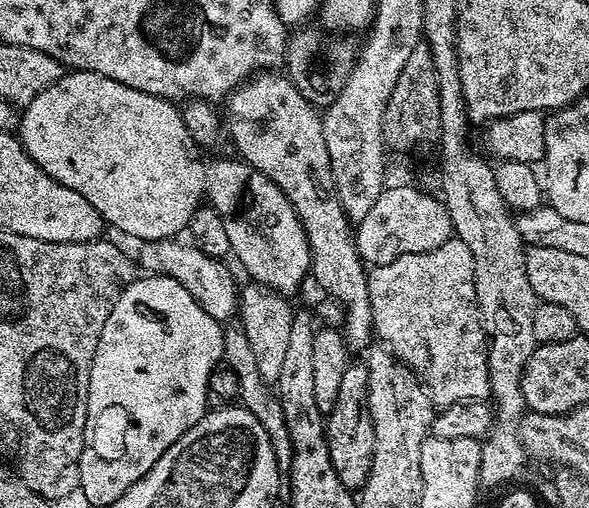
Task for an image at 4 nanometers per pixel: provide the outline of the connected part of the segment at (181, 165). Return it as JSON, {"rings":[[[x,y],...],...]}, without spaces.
{"rings":[[[71,69],[60,77],[59,82],[49,85],[49,89],[37,93],[37,97],[33,97],[33,101],[29,101],[26,107],[22,108],[17,134],[20,141],[23,142],[23,148],[29,153],[29,157],[33,157],[33,161],[37,161],[37,165],[41,165],[41,169],[45,169],[45,173],[49,173],[49,177],[53,177],[53,181],[81,193],[81,197],[85,197],[85,201],[89,201],[89,205],[93,205],[93,209],[97,209],[97,213],[101,213],[103,222],[108,228],[116,227],[121,234],[132,235],[133,238],[139,239],[138,241],[176,238],[180,233],[188,230],[191,218],[204,202],[203,194],[207,194],[206,202],[214,207],[217,214],[227,223],[229,241],[231,242],[230,254],[243,262],[244,269],[251,274],[250,278],[254,282],[280,293],[292,293],[291,291],[297,290],[302,285],[303,278],[308,278],[311,269],[309,241],[305,237],[305,229],[301,225],[293,205],[289,205],[289,197],[285,197],[285,193],[281,193],[281,189],[277,189],[277,185],[273,185],[273,181],[269,181],[269,177],[265,177],[265,173],[253,169],[238,157],[199,159],[201,148],[194,143],[192,137],[189,137],[189,132],[185,129],[183,112],[172,100],[162,99],[149,93],[141,93],[141,89],[121,85],[121,81],[113,81],[101,73]]]}

